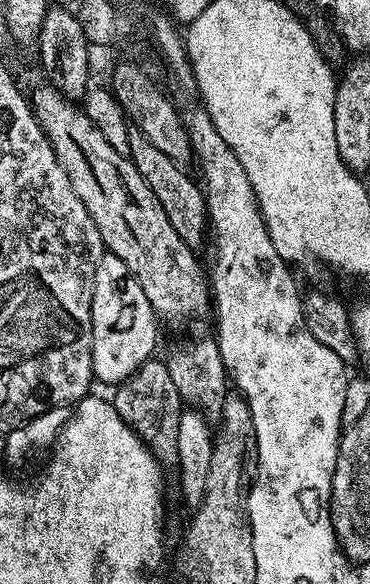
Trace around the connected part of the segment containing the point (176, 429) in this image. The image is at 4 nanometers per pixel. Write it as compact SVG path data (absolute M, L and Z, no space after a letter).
M158 358L145 360L127 380L113 389L112 403L120 418L133 429L147 448L163 465L173 465L178 458L180 442L180 418L184 401L172 382L168 366Z

